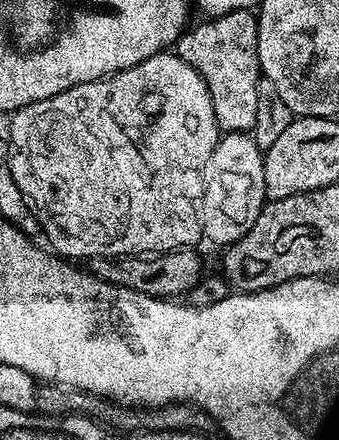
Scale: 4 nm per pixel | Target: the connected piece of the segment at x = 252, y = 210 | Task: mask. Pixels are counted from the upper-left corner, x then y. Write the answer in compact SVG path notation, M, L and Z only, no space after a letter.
M245 132L223 134L205 162L202 170L202 195L198 216L202 236L219 247L227 247L242 239L244 233L255 224L267 198L264 189L263 152L253 136Z

